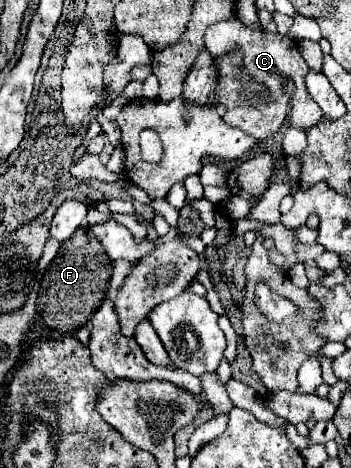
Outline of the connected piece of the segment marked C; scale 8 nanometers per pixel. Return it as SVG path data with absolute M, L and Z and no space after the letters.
M231 18L227 22L217 22L215 26L209 26L205 32L205 46L213 56L223 56L223 52L231 52L233 48L243 52L241 70L251 78L251 82L263 84L267 90L269 102L259 102L257 106L235 106L225 112L223 120L239 130L245 130L257 140L265 140L271 134L275 134L283 124L309 130L323 118L323 110L319 104L309 96L305 86L305 76L309 72L307 62L303 60L299 46L289 36L281 36L279 32L267 32L263 28L251 30L247 28L239 18Z

